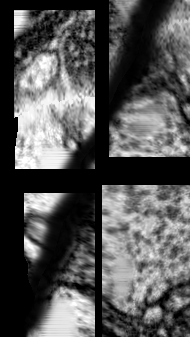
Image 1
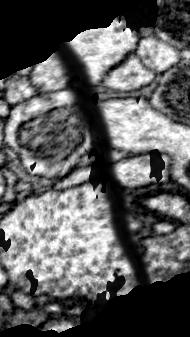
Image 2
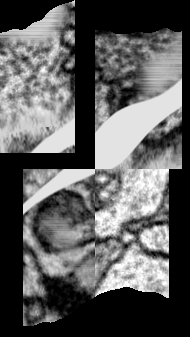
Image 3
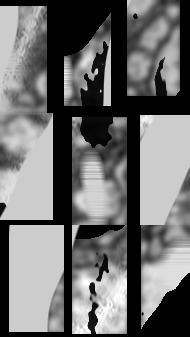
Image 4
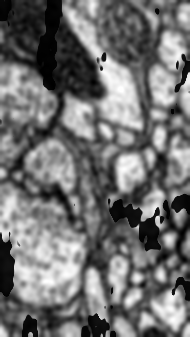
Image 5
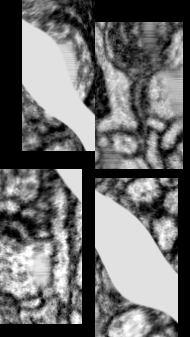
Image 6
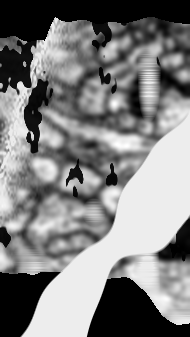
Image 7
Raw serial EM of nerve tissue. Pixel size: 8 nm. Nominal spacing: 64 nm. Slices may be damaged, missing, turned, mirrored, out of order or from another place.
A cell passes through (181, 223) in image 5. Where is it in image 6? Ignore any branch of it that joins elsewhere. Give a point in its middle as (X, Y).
(173, 205)

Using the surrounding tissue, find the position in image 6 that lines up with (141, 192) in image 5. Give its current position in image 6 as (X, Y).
(143, 184)

